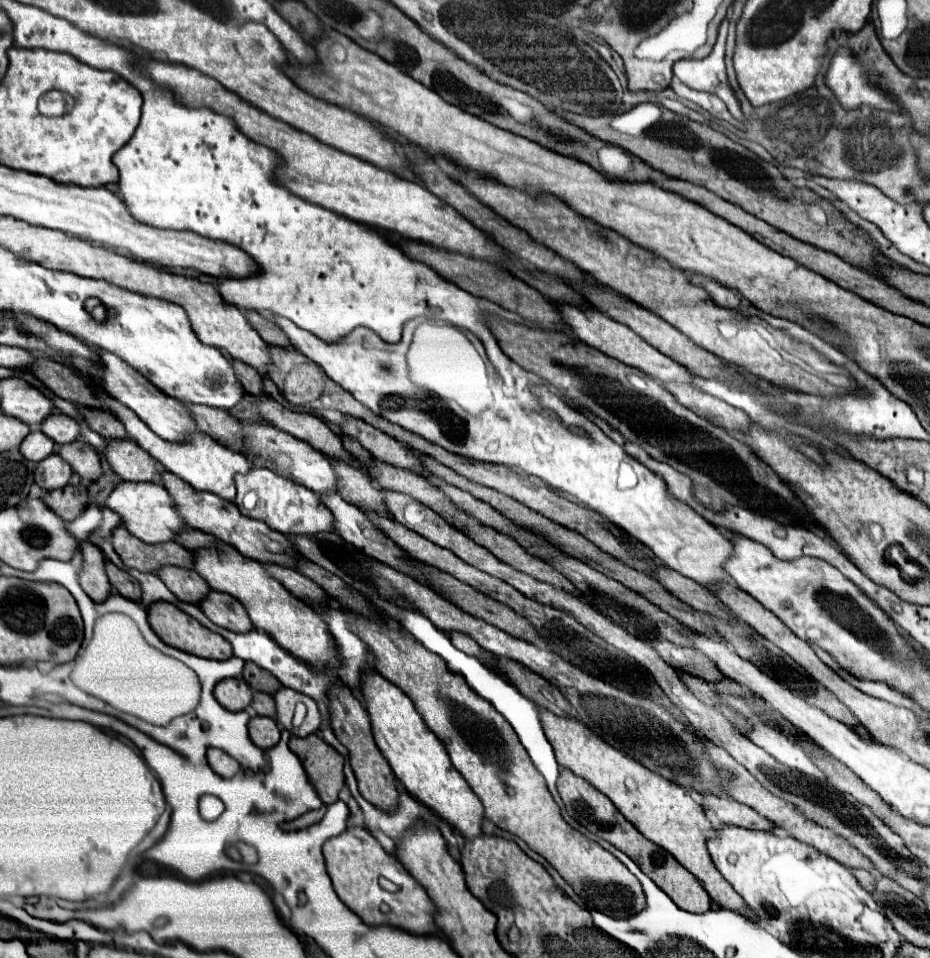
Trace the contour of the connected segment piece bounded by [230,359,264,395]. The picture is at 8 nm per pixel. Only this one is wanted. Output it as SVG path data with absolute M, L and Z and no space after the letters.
M230 359L230 365L236 369L238 381L242 383L242 387L244 387L250 395L264 395L264 391L262 391L262 377L258 375L258 371L256 371L254 367L244 365L244 363L240 363L238 359L236 359L236 361Z

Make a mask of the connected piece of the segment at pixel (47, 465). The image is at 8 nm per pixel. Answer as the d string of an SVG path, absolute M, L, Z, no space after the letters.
M52 453L50 457L46 457L44 461L40 461L34 469L34 481L50 491L50 489L60 489L68 485L68 479L72 477L72 469L66 461L62 461L60 455Z

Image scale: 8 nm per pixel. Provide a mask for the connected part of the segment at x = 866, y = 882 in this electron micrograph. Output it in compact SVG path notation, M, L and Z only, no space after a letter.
M850 869L852 871L852 875L860 881L860 885L864 887L864 889L868 889L870 893L874 891L874 877L868 873L868 871L864 871L864 869Z

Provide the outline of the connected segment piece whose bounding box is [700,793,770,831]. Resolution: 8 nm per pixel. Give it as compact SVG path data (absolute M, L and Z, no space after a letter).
M700 793L704 803L710 807L710 811L722 821L730 825L740 825L746 829L762 829L770 831L770 821L762 815L758 815L752 807L740 805L732 797L724 795L714 795L714 793Z

